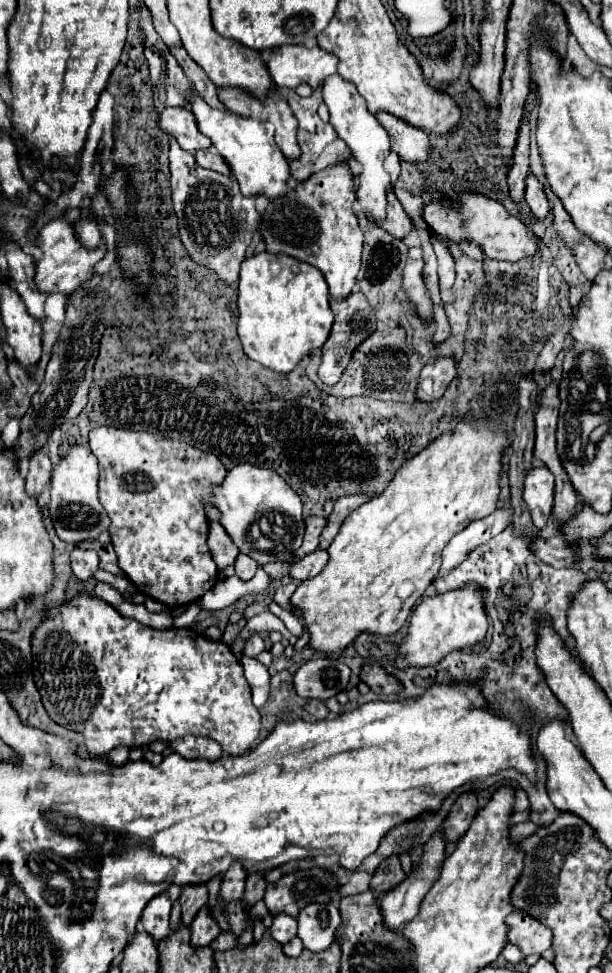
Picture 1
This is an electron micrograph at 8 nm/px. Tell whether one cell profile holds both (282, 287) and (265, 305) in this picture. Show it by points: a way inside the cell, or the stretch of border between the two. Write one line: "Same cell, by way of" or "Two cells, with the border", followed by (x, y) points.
Same cell, by way of (267, 306)

